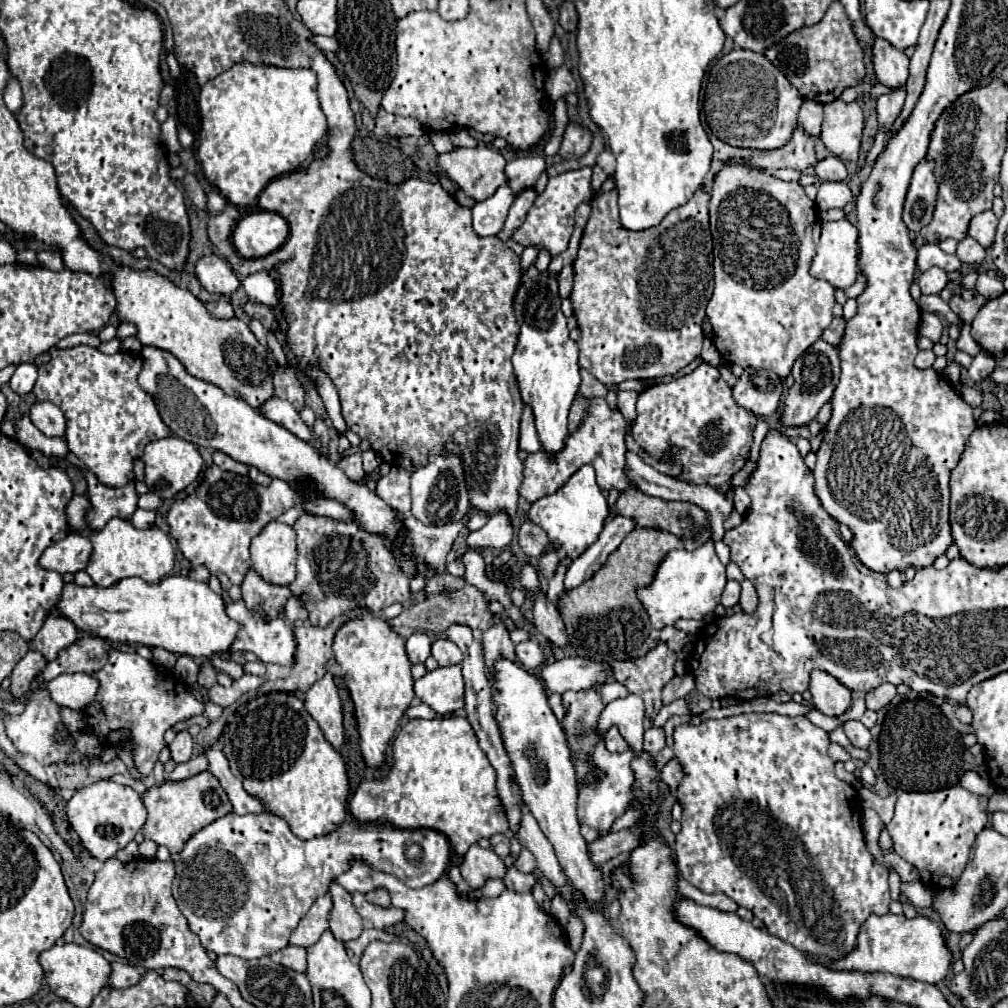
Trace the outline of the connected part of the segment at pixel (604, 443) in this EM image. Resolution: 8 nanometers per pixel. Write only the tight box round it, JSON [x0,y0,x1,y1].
[520,397,634,503]

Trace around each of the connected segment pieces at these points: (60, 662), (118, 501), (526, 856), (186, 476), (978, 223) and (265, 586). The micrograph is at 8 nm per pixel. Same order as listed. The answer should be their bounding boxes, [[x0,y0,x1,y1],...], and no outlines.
[[40,637,112,683],[68,453,138,531],[514,849,536,873],[144,437,204,499],[968,211,998,247],[242,569,290,615]]

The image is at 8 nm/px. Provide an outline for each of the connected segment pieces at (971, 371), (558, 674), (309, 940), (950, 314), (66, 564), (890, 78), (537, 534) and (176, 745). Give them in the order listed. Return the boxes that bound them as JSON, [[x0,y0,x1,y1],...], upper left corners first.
[[968,351,994,383],[540,657,608,693],[290,895,332,947],[920,295,962,329],[40,533,92,575],[872,37,908,88],[518,519,548,557],[168,731,194,765]]

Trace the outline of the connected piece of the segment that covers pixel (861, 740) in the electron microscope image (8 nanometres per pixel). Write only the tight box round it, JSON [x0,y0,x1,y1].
[844,721,872,749]

